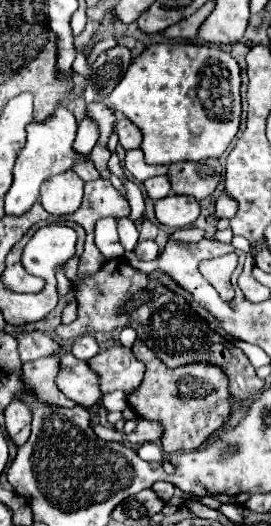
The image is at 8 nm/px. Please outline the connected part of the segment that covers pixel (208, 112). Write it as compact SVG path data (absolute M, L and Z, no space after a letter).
M156 43L156 45L150 45L144 49L144 53L140 57L136 57L126 73L126 77L110 91L108 99L114 103L116 111L122 113L124 117L128 117L134 125L140 127L142 135L144 135L144 141L140 145L140 149L144 151L144 157L146 157L146 163L150 165L172 165L172 163L178 163L178 161L202 161L202 159L208 159L208 157L220 157L228 145L232 143L232 139L236 137L238 133L238 127L240 127L240 67L236 63L236 59L226 53L224 49L216 47L216 45L194 45L194 43Z

